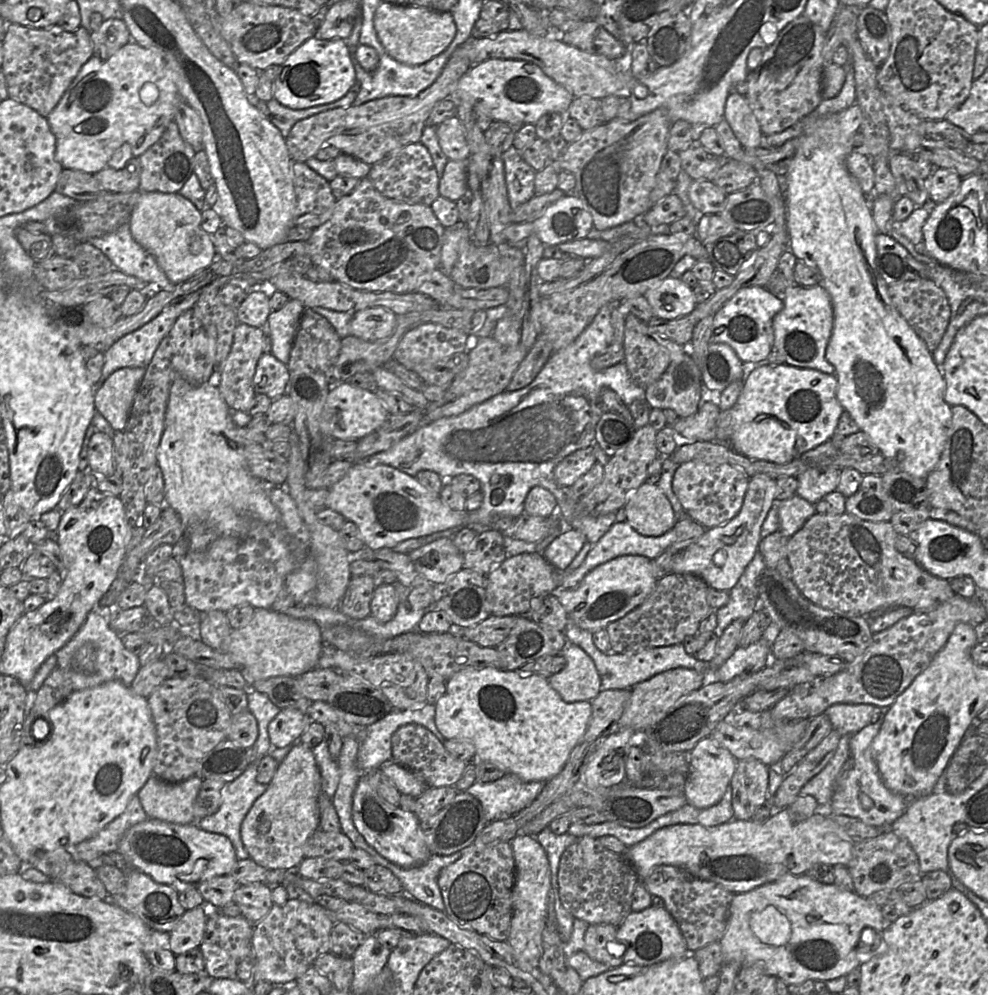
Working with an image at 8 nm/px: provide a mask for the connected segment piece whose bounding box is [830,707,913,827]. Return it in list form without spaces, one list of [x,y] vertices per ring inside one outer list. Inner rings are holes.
[[[882,707],[881,715],[876,722],[869,723],[850,737],[850,757],[853,758],[854,765],[850,771],[842,768],[835,779],[834,794],[830,803],[830,811],[833,814],[857,818],[865,824],[875,827],[890,827],[910,806],[912,798],[892,792],[886,787],[872,752],[872,742],[878,734],[889,708]]]

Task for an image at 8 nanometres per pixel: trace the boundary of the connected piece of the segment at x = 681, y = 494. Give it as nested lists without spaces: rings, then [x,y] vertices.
[[[692,460],[679,465],[672,487],[685,513],[706,529],[710,529],[727,523],[740,512],[750,478],[727,463],[708,464]]]

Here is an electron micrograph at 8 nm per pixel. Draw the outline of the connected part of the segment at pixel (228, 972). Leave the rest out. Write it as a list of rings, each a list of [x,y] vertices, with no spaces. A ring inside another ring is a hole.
[[[222,913],[207,917],[205,932],[200,946],[205,961],[205,972],[213,979],[234,979],[242,958],[249,952],[254,924],[245,917],[229,917]]]

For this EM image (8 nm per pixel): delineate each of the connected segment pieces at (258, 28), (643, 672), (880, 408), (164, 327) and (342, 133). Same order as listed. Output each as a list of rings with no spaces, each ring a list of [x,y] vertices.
[[[241,2],[227,16],[221,17],[221,35],[230,45],[238,62],[259,72],[265,71],[271,65],[283,64],[299,46],[315,37],[316,30],[310,16],[283,6]]]
[[[568,622],[564,633],[568,643],[579,646],[592,658],[601,678],[602,690],[631,689],[636,684],[646,681],[659,673],[679,667],[699,672],[713,671],[709,663],[697,660],[693,655],[688,654],[683,643],[662,647],[640,648],[625,653],[604,653],[595,646],[591,631]]]
[[[858,104],[841,112],[816,119],[797,137],[797,149],[787,173],[786,222],[789,251],[814,270],[818,284],[829,293],[834,325],[826,348],[826,358],[835,367],[837,398],[842,407],[899,470],[926,478],[938,464],[945,448],[952,407],[945,400],[945,380],[925,342],[917,335],[893,304],[888,286],[878,272],[875,238],[878,234],[867,195],[851,175],[846,159],[852,139],[863,120]]]
[[[200,291],[193,292],[183,298],[176,304],[169,305],[155,318],[141,326],[140,328],[130,332],[118,339],[104,353],[104,366],[102,374],[97,384],[94,384],[94,390],[98,389],[103,382],[116,370],[125,367],[144,367],[147,368],[150,364],[158,346],[164,337],[170,332],[176,320],[183,315],[187,310],[192,309],[199,300]]]
[[[460,45],[449,57],[436,81],[416,97],[388,96],[359,106],[327,110],[302,119],[294,124],[286,138],[289,154],[294,162],[306,162],[313,158],[321,147],[332,145],[341,153],[371,166],[399,148],[419,142],[426,120],[435,104],[451,96],[459,79],[471,67],[466,49]]]

